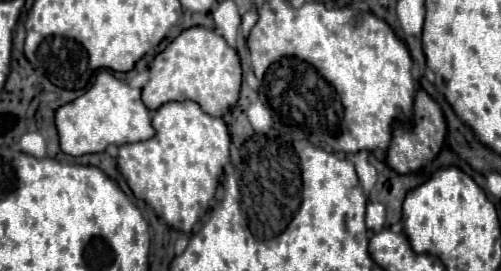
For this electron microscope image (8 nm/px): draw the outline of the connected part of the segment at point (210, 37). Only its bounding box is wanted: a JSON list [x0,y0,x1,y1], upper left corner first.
[142,26,242,118]

